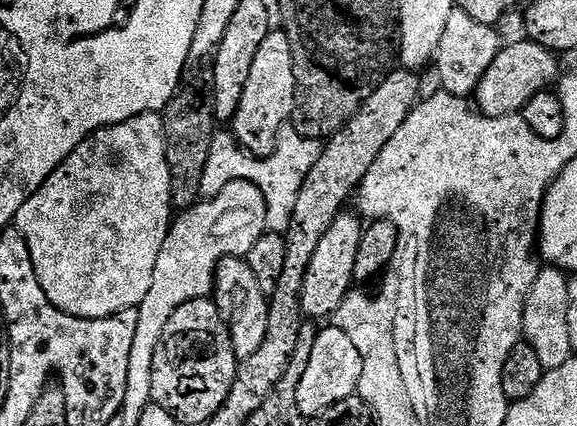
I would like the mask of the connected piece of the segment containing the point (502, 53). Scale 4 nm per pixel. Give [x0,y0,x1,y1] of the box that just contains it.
[474,40,561,118]

